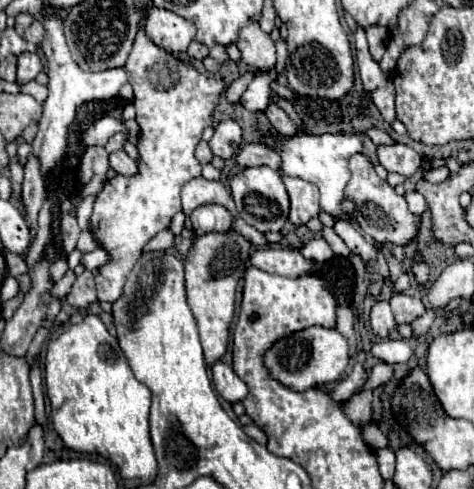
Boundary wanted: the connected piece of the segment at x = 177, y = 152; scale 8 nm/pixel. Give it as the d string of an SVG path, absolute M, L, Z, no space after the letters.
M140 23L136 41L132 47L132 53L124 65L128 73L128 83L134 87L134 107L136 107L136 123L140 125L138 133L138 173L124 177L116 175L108 179L98 193L94 201L94 213L90 217L90 231L94 239L100 243L100 247L110 255L110 261L100 267L100 273L96 275L96 291L98 291L98 301L108 301L114 303L122 297L122 287L126 283L128 273L132 271L134 263L142 257L144 247L148 241L162 229L166 229L172 221L172 217L182 211L180 203L180 191L182 187L202 175L202 165L196 159L194 151L196 145L202 139L202 131L206 127L214 125L214 109L218 105L220 95L226 89L226 83L222 77L208 77L200 73L192 61L182 61L168 53L166 49L158 47L150 37L144 33L144 23Z

